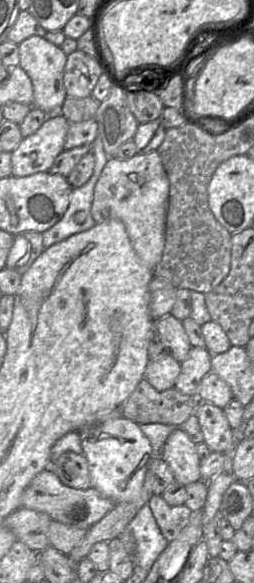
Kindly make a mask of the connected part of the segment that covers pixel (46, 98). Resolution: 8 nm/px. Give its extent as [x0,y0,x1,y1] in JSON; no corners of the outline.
[18,35,67,114]

